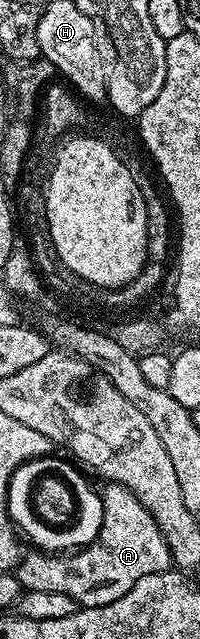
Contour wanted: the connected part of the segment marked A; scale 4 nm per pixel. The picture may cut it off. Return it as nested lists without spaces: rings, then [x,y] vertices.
[[[112,482],[103,487],[100,490],[102,523],[94,541],[65,556],[58,552],[23,553],[16,567],[23,591],[64,592],[64,596],[72,596],[79,607],[103,606],[120,600],[143,576],[171,569],[170,549],[152,512],[136,500],[127,486]]]

